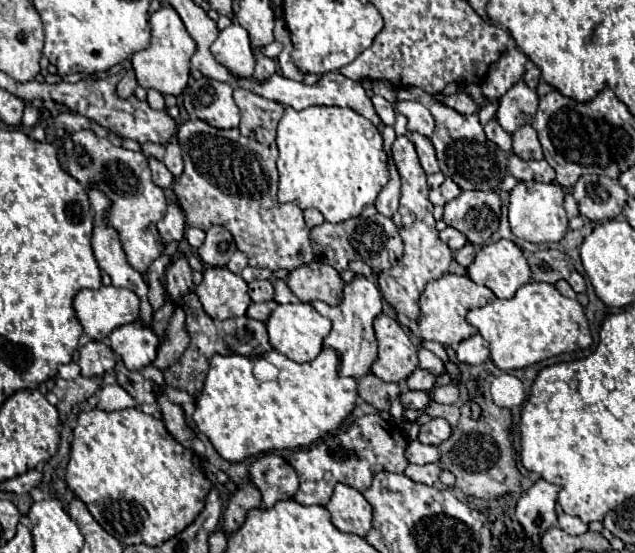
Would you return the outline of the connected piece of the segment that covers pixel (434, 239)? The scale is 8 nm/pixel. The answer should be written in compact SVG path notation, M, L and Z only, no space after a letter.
M402 135L402 137L396 137L396 141L394 141L394 145L392 145L392 155L394 155L394 163L396 163L396 167L398 167L400 179L402 179L402 187L400 187L400 207L398 207L398 213L400 213L402 217L400 217L400 223L398 223L398 217L392 217L392 221L396 223L398 233L400 233L400 237L402 237L404 255L400 257L400 261L398 261L394 267L390 267L390 269L386 269L386 271L382 271L382 273L378 275L378 287L380 287L382 295L384 295L384 299L386 299L396 311L402 311L408 319L418 321L418 319L420 319L418 297L420 297L420 293L424 291L424 285L426 285L428 281L438 279L438 277L442 277L442 275L448 273L448 265L450 265L450 261L452 261L452 251L450 251L450 247L448 247L444 241L440 241L440 237L438 237L436 221L434 221L434 217L432 217L432 209L434 209L434 207L432 207L432 203L430 203L430 199L428 199L426 173L422 171L422 165L420 165L420 161L418 161L418 155L416 155L416 149L414 149L414 143L412 143L408 137L404 137L404 135Z

